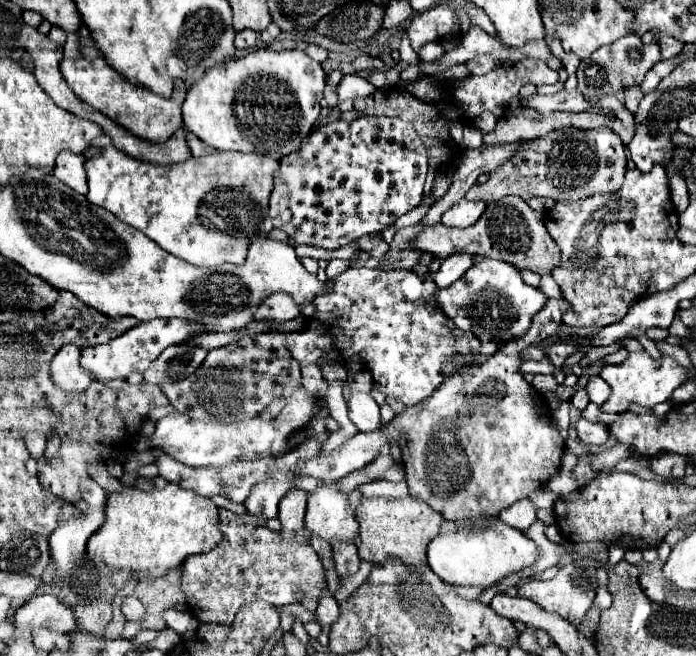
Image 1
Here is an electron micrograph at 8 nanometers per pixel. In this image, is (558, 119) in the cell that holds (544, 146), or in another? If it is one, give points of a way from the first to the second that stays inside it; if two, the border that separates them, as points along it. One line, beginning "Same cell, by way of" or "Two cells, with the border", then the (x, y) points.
Two cells, with the border (520, 142), (522, 140), (544, 137), (547, 133), (561, 130), (566, 126), (575, 126), (581, 129), (594, 129), (605, 126), (617, 133), (626, 146)

